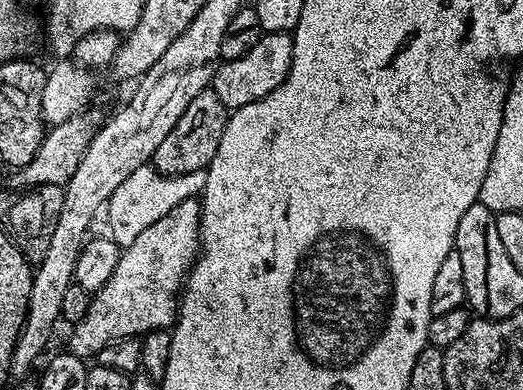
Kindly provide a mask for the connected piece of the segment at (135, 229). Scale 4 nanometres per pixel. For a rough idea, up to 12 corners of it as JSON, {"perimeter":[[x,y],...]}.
{"perimeter":[[136,168],[108,203],[109,237],[125,247],[198,198],[205,173]]}

